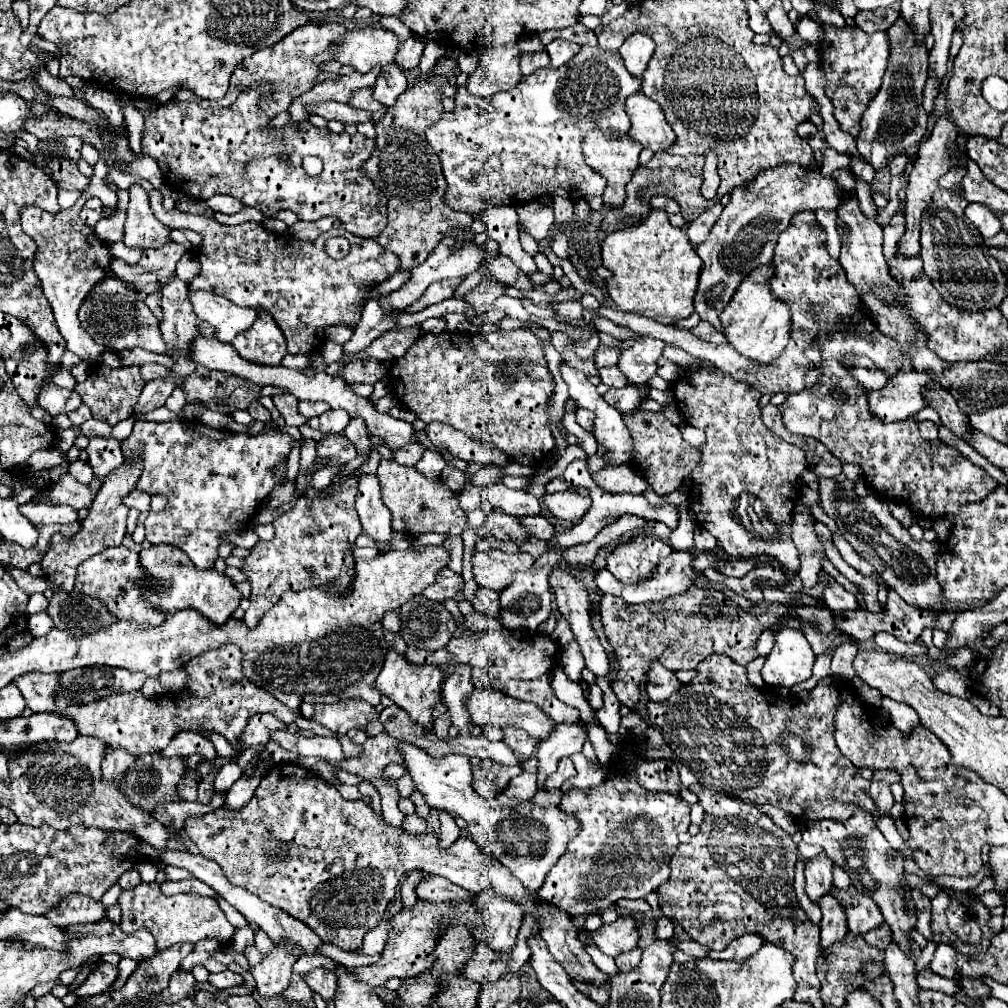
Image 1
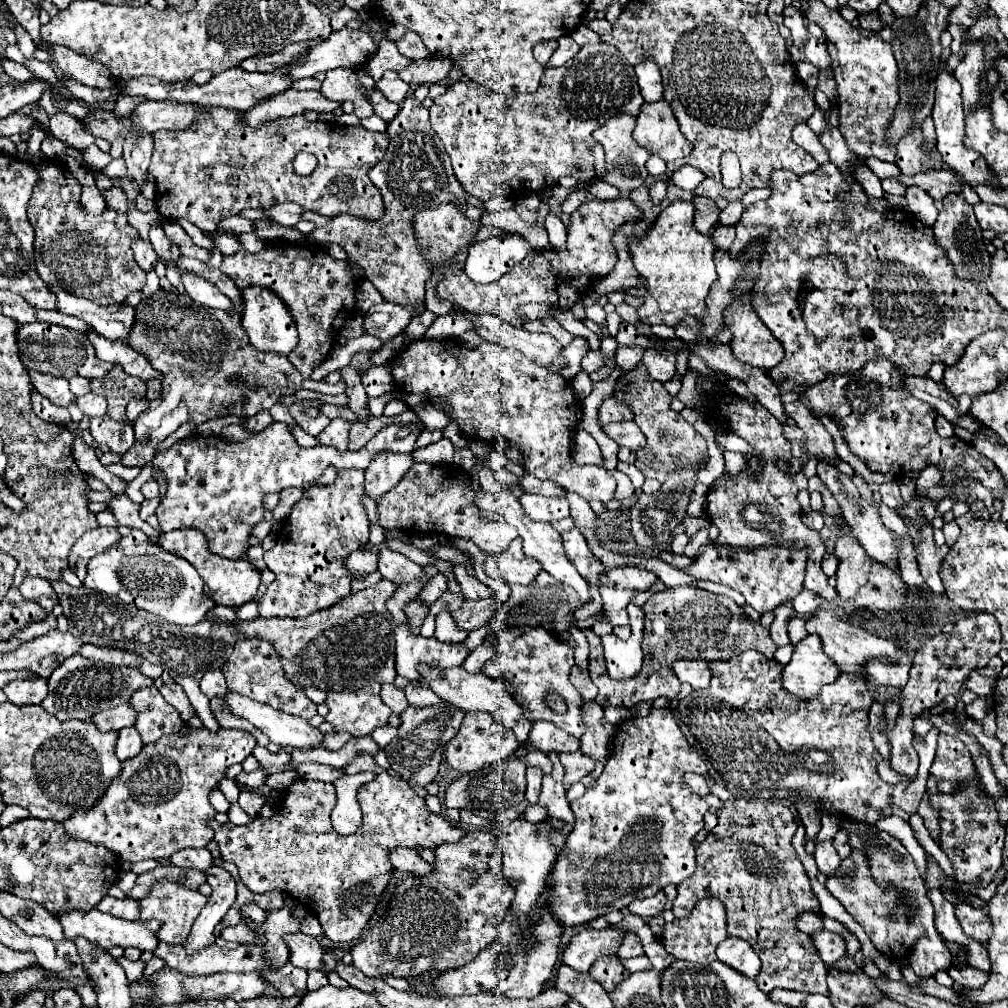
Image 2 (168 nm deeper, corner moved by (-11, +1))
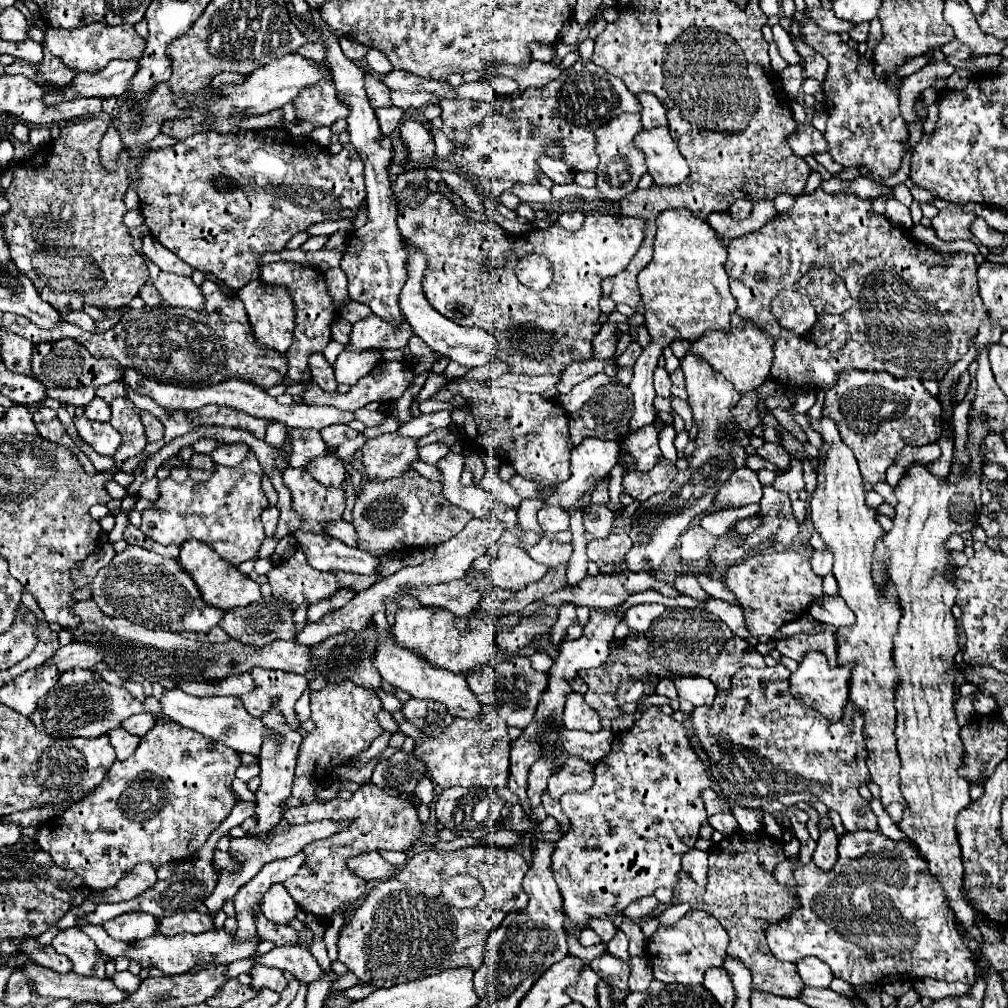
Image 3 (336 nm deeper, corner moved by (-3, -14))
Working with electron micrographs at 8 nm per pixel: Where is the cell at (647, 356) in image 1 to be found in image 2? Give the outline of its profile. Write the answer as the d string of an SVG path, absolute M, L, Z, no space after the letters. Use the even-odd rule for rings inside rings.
M649 348L645 358L643 358L649 374L653 380L657 382L667 382L675 376L677 372L677 358L673 352L661 352L661 350L655 350L655 348Z

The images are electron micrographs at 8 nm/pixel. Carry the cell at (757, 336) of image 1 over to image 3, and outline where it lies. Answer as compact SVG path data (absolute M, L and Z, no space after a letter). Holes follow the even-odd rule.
M736 313L731 315L730 325L728 331L707 331L707 335L693 341L691 349L707 359L707 363L729 383L733 383L733 387L743 395L757 389L765 379L769 379L774 359L773 340L751 321L741 319Z

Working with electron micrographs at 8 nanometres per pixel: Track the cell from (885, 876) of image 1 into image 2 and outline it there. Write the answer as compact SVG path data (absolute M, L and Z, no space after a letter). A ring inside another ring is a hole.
M933 922L925 924L927 936L921 938L911 950L911 968L921 978L931 978L939 970L947 970L951 966L951 954L945 948L943 938L939 938Z

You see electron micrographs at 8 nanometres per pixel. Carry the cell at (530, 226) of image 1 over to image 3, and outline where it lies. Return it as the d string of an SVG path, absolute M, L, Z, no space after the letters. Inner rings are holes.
M569 211L569 213L561 213L557 223L563 227L563 229L579 229L583 225L583 211Z

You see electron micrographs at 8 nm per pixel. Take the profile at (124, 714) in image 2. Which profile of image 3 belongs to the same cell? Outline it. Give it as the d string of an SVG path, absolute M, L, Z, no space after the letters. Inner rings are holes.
M139 713L139 715L131 715L129 719L125 719L121 723L121 727L125 731L129 731L131 735L137 735L137 737L143 737L151 727L155 725L155 719L151 713Z

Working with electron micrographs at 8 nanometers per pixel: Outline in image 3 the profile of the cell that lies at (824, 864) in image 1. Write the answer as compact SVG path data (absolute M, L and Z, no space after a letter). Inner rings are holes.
M833 829L821 831L821 837L817 841L817 849L813 853L813 863L821 869L821 871L831 871L835 861L837 861L837 835Z

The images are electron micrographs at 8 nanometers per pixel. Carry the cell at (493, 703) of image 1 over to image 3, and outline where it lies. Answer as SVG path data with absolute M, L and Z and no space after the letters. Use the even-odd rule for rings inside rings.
M379 629L379 647L375 653L375 667L379 669L383 681L387 681L389 685L409 693L415 699L423 699L423 701L437 701L443 703L447 707L447 711L453 717L463 717L463 719L483 719L483 711L481 711L481 703L475 697L475 693L469 689L467 681L463 675L455 675L443 669L433 669L427 663L423 663L423 659L419 659L413 651L407 651L403 647L399 647L393 641L393 635L387 631Z

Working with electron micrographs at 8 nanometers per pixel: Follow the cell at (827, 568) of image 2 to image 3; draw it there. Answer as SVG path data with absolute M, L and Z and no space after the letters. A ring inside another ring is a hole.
M823 551L823 553L815 553L813 559L811 559L811 567L813 571L819 575L819 577L825 577L832 572L834 559L831 559L831 553L829 551Z

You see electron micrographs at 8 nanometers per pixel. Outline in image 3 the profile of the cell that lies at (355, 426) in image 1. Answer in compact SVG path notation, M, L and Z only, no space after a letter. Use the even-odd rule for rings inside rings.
M311 355L311 375L313 375L313 381L317 385L321 383L323 391L329 391L329 393L337 391L333 367L327 365L327 361L323 359L323 355Z

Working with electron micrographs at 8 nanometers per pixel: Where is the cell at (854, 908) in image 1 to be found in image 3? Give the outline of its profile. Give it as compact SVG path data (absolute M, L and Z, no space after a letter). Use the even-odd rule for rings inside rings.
M855 831L845 833L839 841L839 859L831 871L817 871L813 863L793 865L791 861L781 863L775 869L775 879L781 887L787 887L799 895L801 907L787 919L767 929L767 945L779 961L797 963L805 955L819 957L825 961L833 975L843 977L853 987L861 983L887 985L895 981L915 981L921 977L941 981L961 981L973 985L977 969L971 959L971 951L963 945L957 929L955 915L945 901L945 893L939 881L929 873L925 859L905 841L891 841L879 831ZM883 877L895 877L895 885L889 885ZM855 895L867 895L867 915L857 915L851 921L851 901ZM873 925L881 925L881 937L873 935Z

